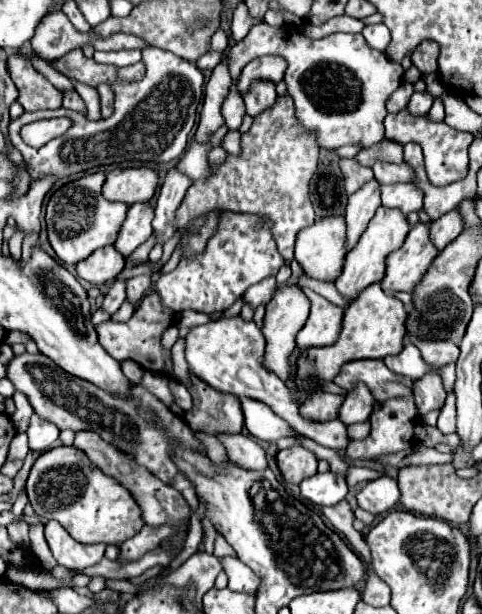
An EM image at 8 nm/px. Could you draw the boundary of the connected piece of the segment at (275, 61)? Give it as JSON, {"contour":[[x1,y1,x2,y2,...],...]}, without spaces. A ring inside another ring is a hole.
{"contour":[[261,56,243,68,237,88,243,94,245,90,249,90,249,84,253,80,279,82,283,78,283,74,285,74,285,60,281,56]]}

